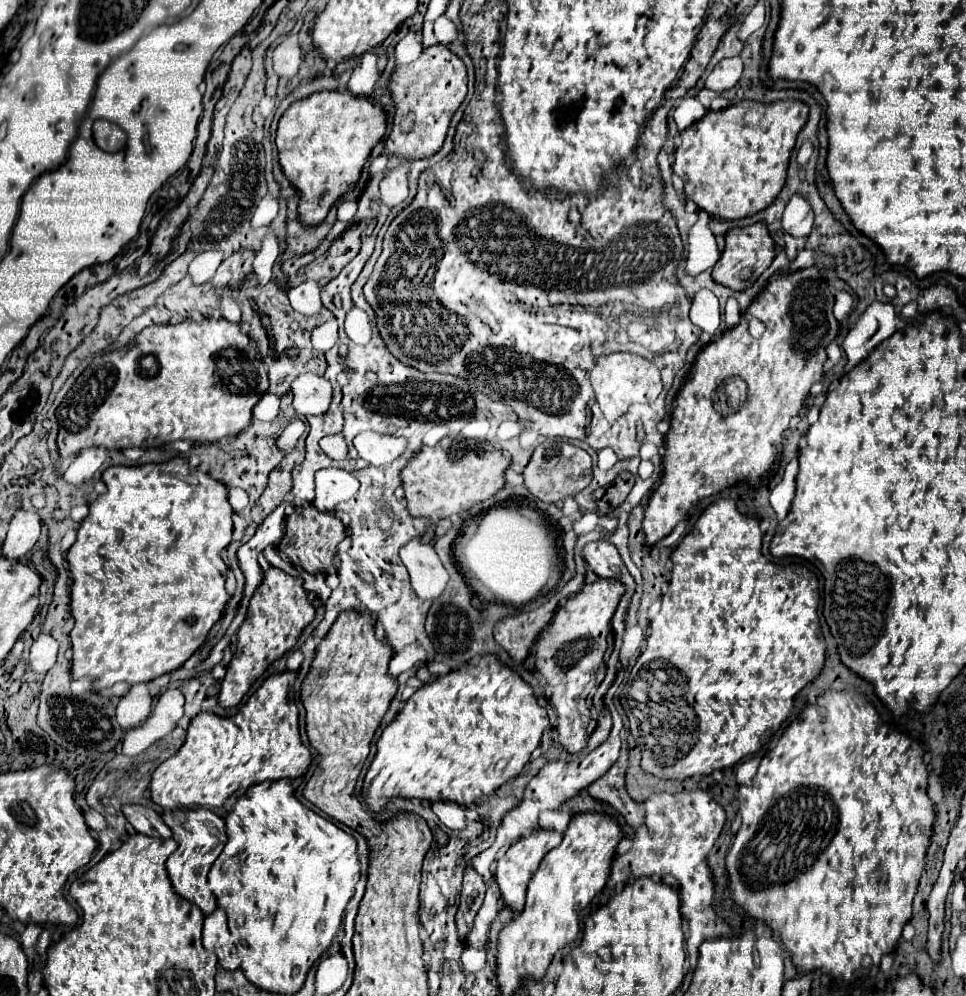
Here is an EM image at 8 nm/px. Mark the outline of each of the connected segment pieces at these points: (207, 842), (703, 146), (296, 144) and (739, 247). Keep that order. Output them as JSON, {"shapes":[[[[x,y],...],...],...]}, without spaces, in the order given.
{"shapes":[[[[176,808],[164,812],[164,822],[172,830],[174,840],[178,842],[178,848],[170,854],[166,860],[166,870],[172,880],[174,892],[192,904],[196,904],[204,916],[208,916],[216,908],[216,898],[208,890],[208,870],[212,868],[214,860],[220,856],[224,844],[226,844],[226,826],[220,816],[206,808]]],[[[742,100],[736,106],[728,106],[720,112],[708,112],[700,122],[692,124],[680,134],[682,144],[674,152],[672,172],[684,180],[684,196],[696,204],[698,210],[706,210],[710,218],[740,220],[768,208],[780,194],[786,182],[788,160],[798,132],[808,120],[808,106],[796,100],[780,100],[774,104],[760,104]]],[[[350,90],[314,92],[308,98],[294,102],[282,114],[278,122],[278,134],[276,134],[278,158],[286,178],[300,194],[298,214],[306,226],[318,226],[326,218],[334,202],[354,188],[354,184],[360,178],[362,166],[366,164],[372,148],[380,142],[384,132],[386,132],[386,112],[380,106],[374,106],[374,102],[368,96],[356,96]]],[[[758,222],[758,224],[746,226],[746,228],[734,228],[726,234],[726,248],[724,248],[720,260],[716,262],[716,266],[712,268],[712,278],[714,278],[714,282],[728,286],[732,290],[746,290],[772,264],[772,260],[774,260],[774,242],[768,234],[766,224]]]]}

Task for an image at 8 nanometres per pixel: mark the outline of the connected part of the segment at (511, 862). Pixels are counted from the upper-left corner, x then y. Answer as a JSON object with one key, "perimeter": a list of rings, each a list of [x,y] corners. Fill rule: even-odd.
{"perimeter":[[[536,830],[534,834],[528,834],[526,838],[520,838],[518,842],[514,842],[506,854],[498,860],[496,872],[494,872],[494,880],[500,886],[502,898],[504,902],[514,910],[514,912],[522,912],[524,908],[524,900],[526,900],[526,886],[530,882],[530,878],[534,876],[534,872],[538,870],[542,858],[562,842],[562,834],[554,832],[554,830]]]}

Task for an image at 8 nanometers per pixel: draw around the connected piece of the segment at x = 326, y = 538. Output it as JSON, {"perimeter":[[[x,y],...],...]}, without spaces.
{"perimeter":[[[314,506],[296,508],[286,520],[286,532],[278,544],[278,552],[284,554],[294,566],[304,568],[310,574],[326,572],[334,566],[336,546],[346,538],[344,524],[332,512],[318,512]]]}

